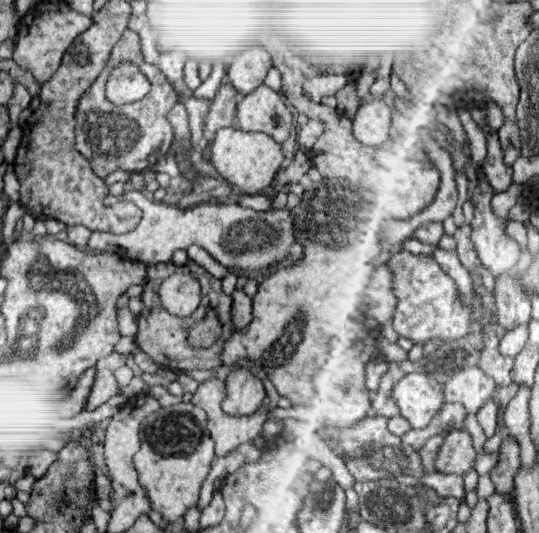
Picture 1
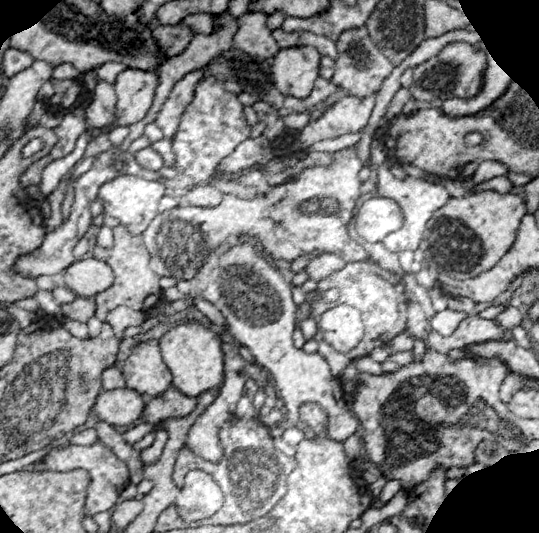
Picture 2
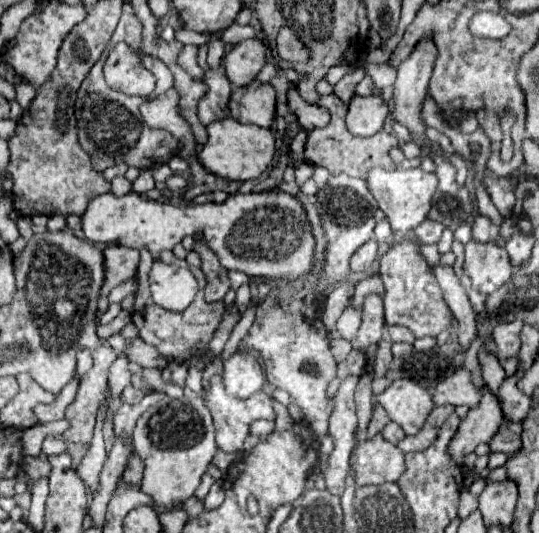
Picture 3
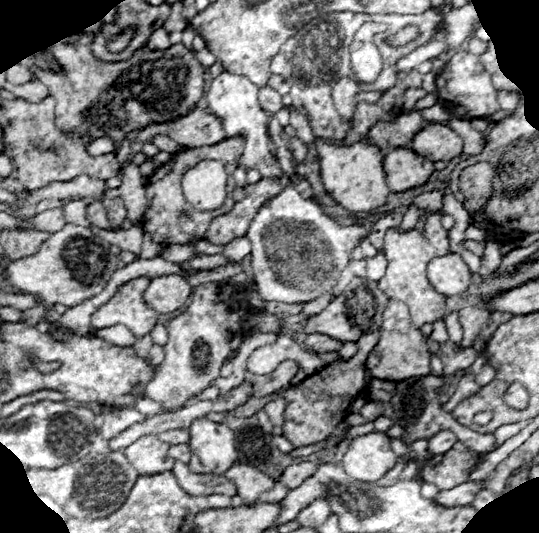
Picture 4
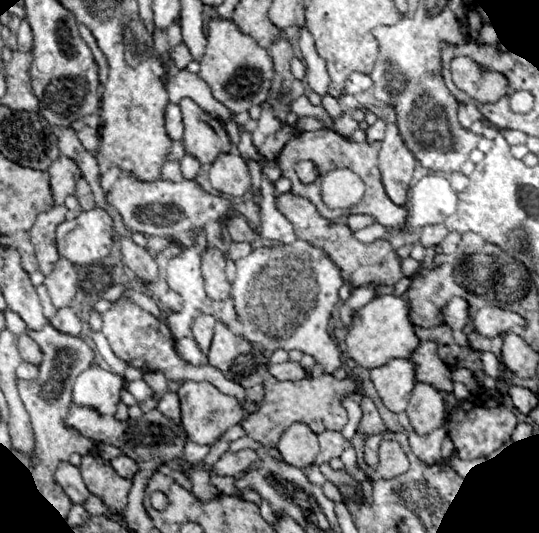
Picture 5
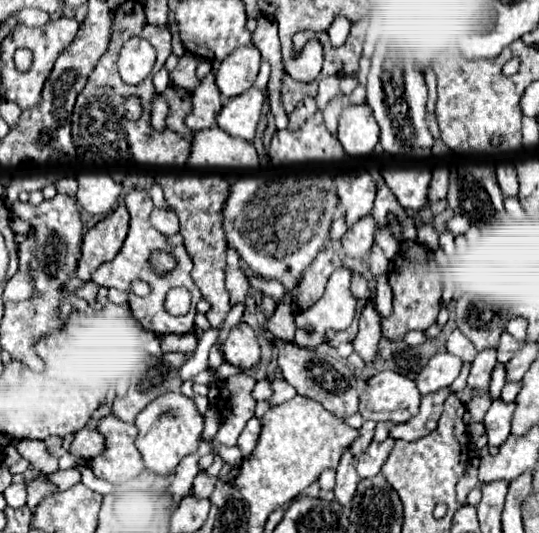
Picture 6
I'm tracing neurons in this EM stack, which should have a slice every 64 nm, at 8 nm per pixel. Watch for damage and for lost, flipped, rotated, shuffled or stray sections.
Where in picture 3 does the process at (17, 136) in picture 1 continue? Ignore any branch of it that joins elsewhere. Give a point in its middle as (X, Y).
(5, 129)

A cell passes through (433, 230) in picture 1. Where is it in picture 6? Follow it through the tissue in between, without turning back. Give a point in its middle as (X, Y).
(439, 186)

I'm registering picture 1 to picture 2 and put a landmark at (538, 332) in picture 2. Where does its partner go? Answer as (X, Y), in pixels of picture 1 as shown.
(54, 448)

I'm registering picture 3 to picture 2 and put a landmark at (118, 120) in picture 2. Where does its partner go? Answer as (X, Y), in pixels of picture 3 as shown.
(478, 233)

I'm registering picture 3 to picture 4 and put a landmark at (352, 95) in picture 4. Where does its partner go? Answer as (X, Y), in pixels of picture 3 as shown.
(159, 112)

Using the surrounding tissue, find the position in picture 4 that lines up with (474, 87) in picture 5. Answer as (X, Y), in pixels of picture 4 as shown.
(130, 34)

